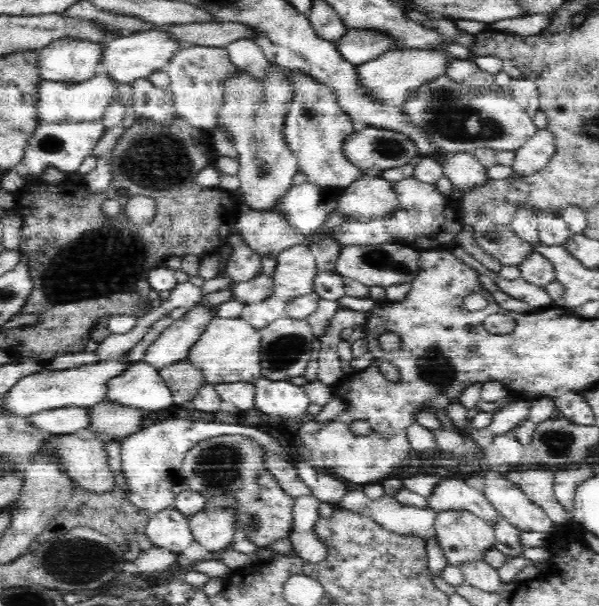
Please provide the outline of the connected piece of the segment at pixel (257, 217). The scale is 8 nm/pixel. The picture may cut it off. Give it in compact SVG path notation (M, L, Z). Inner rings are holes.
M244 209L235 225L243 242L259 254L277 255L285 249L306 243L305 235L285 222L281 212L253 212Z

